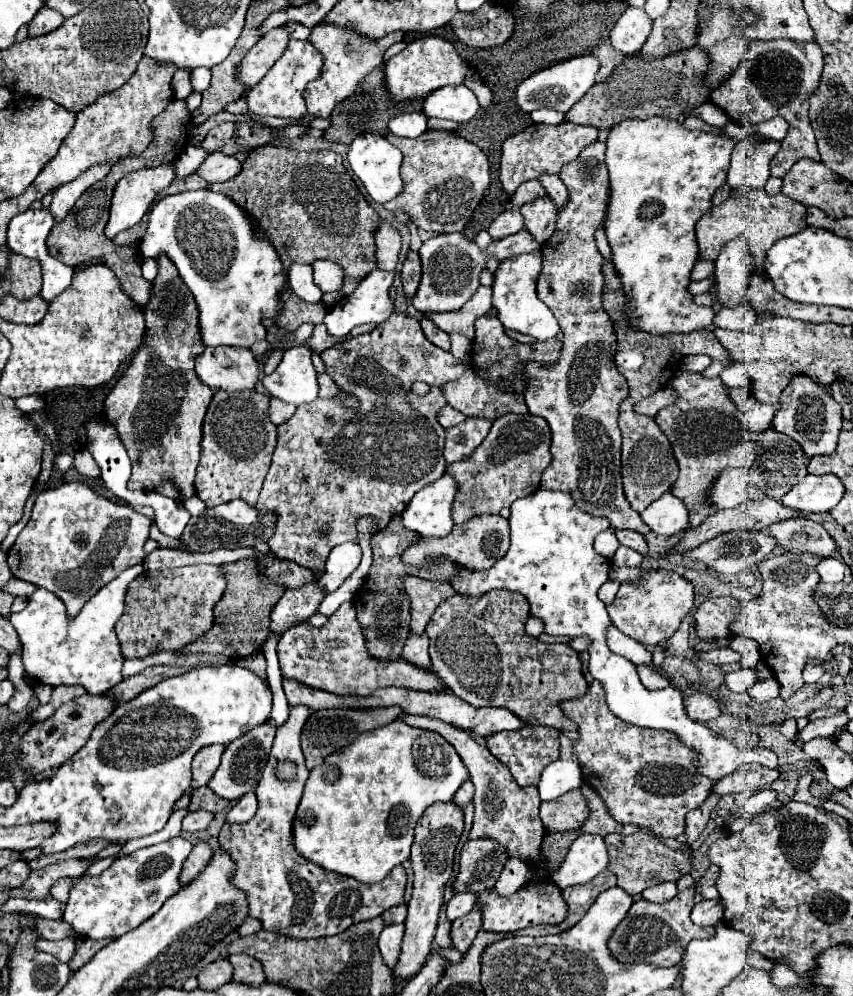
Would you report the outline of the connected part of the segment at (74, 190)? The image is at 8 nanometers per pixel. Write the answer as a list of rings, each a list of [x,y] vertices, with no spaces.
[[[100,162],[100,166],[92,166],[88,168],[88,172],[80,174],[80,178],[60,186],[54,190],[54,198],[50,204],[52,210],[52,218],[56,218],[56,222],[64,220],[64,216],[72,210],[72,206],[76,204],[76,200],[84,194],[84,190],[88,190],[92,184],[96,184],[96,180],[106,178],[108,170],[110,170],[110,162]]]

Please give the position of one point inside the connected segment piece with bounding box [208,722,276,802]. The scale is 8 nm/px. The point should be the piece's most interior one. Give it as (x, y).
(244, 759)

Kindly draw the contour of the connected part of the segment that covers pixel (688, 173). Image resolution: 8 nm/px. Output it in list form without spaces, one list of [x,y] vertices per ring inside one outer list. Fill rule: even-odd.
[[[646,118],[624,120],[616,124],[608,134],[606,146],[606,164],[610,170],[610,202],[604,228],[612,248],[614,268],[630,298],[632,324],[652,334],[694,332],[710,326],[714,310],[696,306],[686,290],[692,266],[698,258],[694,226],[712,206],[710,200],[714,192],[726,182],[734,142],[708,132],[686,130],[678,120]]]

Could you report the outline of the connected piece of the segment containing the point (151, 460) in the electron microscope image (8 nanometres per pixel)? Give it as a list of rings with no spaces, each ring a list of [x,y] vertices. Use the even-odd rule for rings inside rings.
[[[158,256],[158,276],[154,278],[154,290],[150,304],[144,308],[148,336],[142,350],[134,356],[124,376],[116,382],[110,394],[104,400],[104,412],[110,422],[120,432],[120,438],[128,450],[128,458],[132,460],[132,476],[128,482],[128,490],[144,490],[152,492],[160,482],[172,482],[180,490],[180,500],[192,498],[194,492],[194,474],[200,458],[200,442],[202,442],[202,420],[206,408],[214,396],[214,392],[200,382],[194,372],[194,358],[204,350],[204,342],[200,338],[200,312],[192,298],[192,292],[184,286],[178,276],[176,266],[166,256]]]

